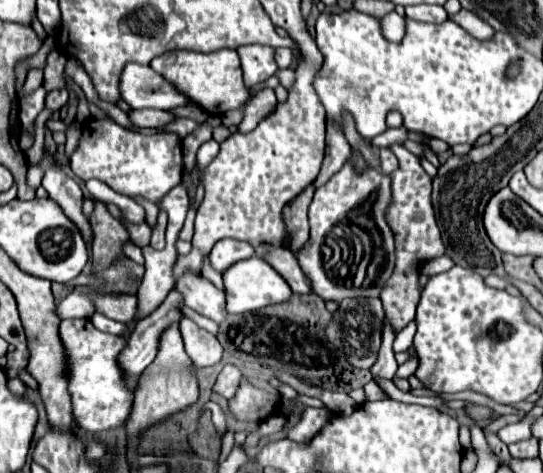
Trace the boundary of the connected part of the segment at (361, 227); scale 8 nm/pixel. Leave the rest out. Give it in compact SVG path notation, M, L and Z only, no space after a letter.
M350 161L342 165L338 173L334 173L328 183L316 189L312 205L310 205L310 239L304 243L298 253L300 267L304 269L312 289L324 301L342 299L358 299L358 297L380 297L386 281L392 277L396 267L396 241L394 233L386 221L386 211L392 203L392 179L390 175L382 175L376 169L364 167L356 169Z

